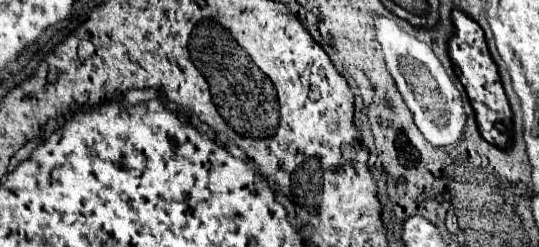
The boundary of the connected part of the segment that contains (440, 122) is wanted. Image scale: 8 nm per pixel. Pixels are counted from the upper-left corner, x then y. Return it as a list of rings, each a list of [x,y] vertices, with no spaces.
[[[378,16],[376,18],[376,34],[382,44],[386,66],[406,102],[410,108],[414,122],[422,136],[436,148],[448,148],[448,146],[460,146],[464,140],[464,126],[466,126],[466,112],[462,106],[462,98],[454,86],[454,82],[448,78],[446,70],[442,68],[442,62],[436,58],[432,48],[414,36],[406,34],[396,26],[394,20]]]

